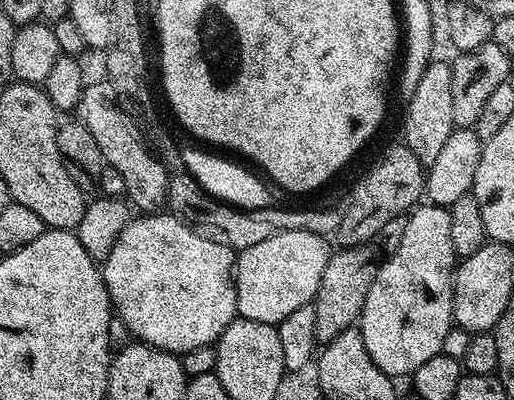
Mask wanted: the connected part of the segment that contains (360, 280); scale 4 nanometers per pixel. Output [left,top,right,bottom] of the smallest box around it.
[313,246,377,345]

